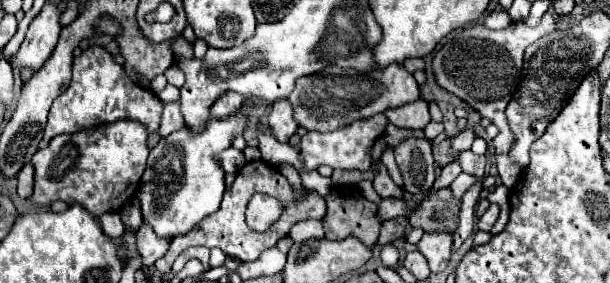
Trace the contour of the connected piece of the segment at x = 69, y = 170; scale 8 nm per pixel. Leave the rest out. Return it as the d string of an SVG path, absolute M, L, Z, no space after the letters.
M118 121L84 129L70 137L54 137L48 147L40 149L32 157L36 177L30 201L50 207L60 199L68 205L82 205L96 217L106 211L120 211L124 203L134 197L136 187L140 185L148 153L148 131L136 121Z

